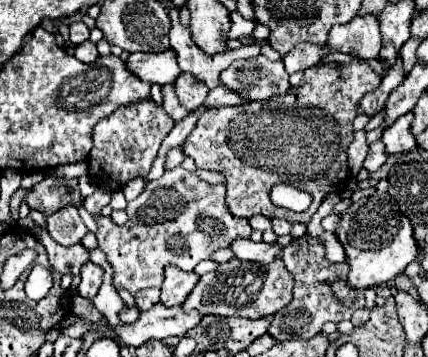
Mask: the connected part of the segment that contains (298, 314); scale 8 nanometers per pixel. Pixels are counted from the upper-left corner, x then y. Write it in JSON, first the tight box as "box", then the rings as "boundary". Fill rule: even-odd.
{"box":[267,235,365,341],"boundary":[[[303,235],[299,239],[293,239],[287,247],[281,251],[281,259],[285,261],[285,267],[293,275],[295,287],[293,287],[293,299],[291,303],[275,313],[271,317],[267,333],[277,339],[277,341],[291,341],[291,339],[303,339],[309,341],[315,337],[323,323],[327,321],[343,321],[351,319],[351,315],[359,309],[365,307],[365,297],[361,291],[351,289],[347,285],[347,265],[335,265],[325,259],[323,245],[319,239]]]}

